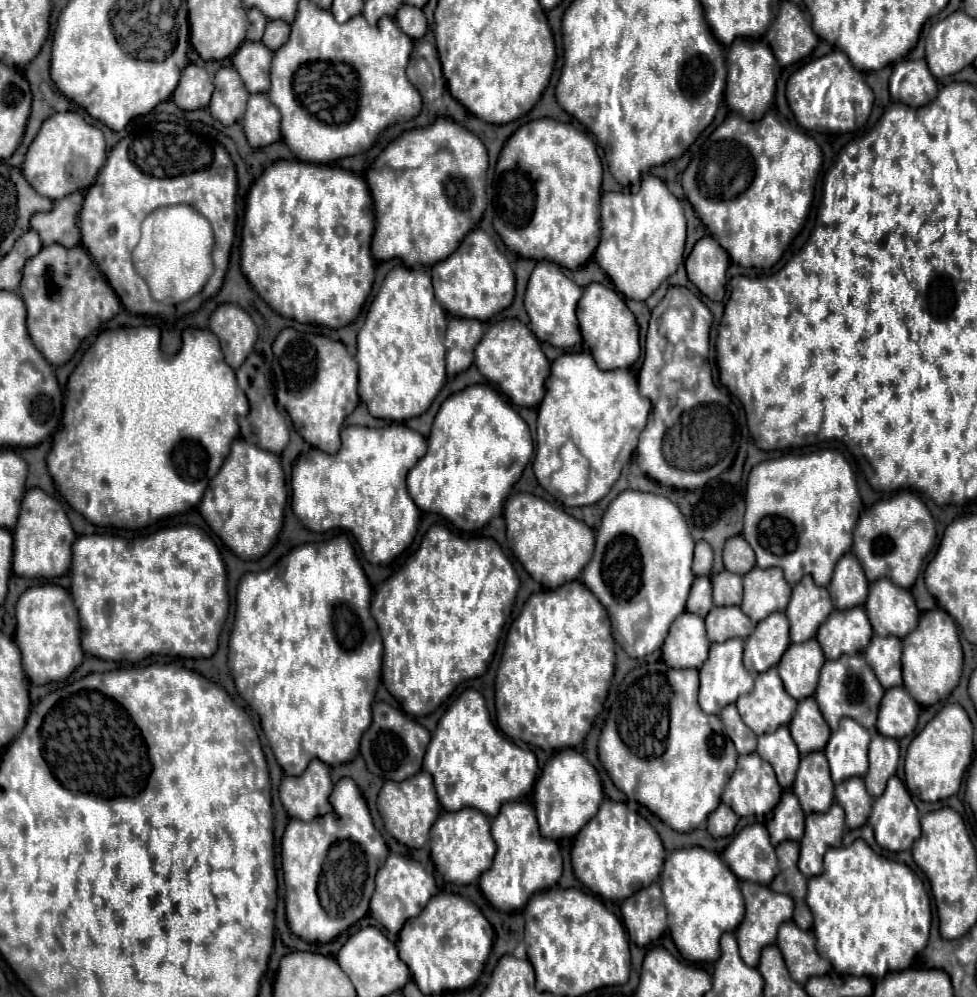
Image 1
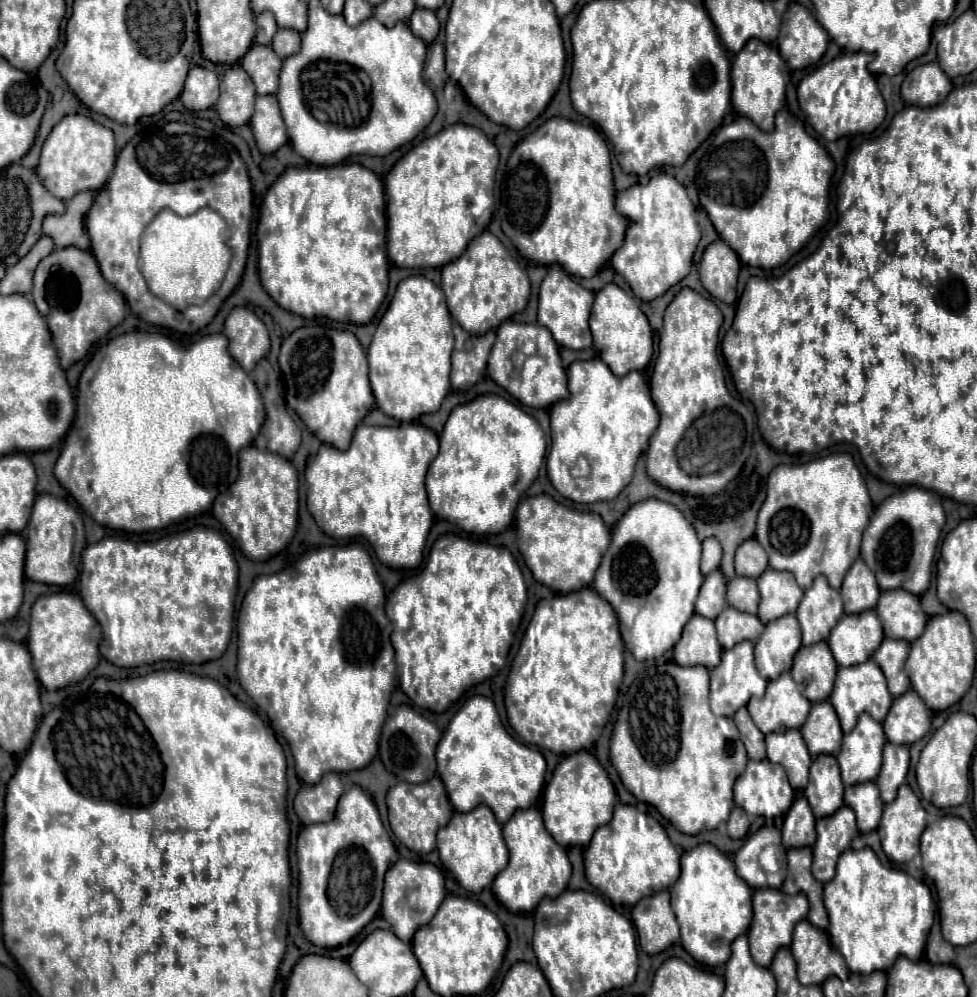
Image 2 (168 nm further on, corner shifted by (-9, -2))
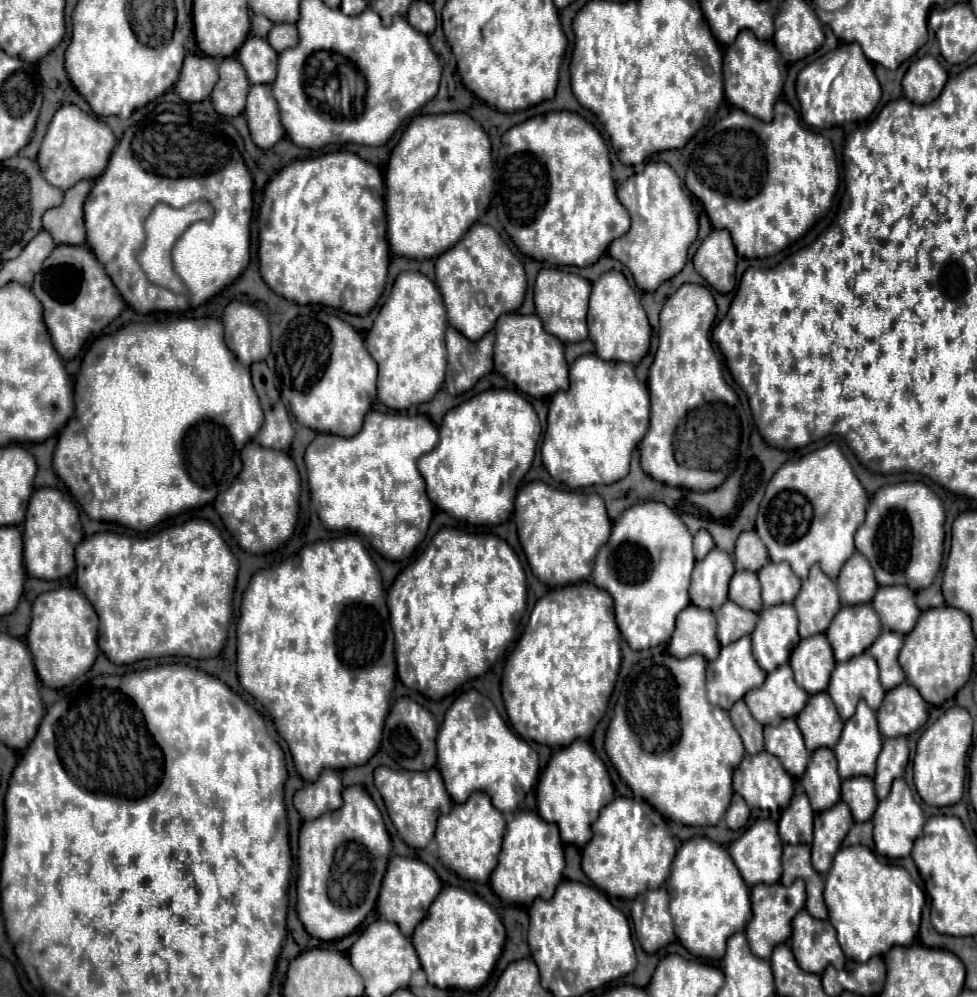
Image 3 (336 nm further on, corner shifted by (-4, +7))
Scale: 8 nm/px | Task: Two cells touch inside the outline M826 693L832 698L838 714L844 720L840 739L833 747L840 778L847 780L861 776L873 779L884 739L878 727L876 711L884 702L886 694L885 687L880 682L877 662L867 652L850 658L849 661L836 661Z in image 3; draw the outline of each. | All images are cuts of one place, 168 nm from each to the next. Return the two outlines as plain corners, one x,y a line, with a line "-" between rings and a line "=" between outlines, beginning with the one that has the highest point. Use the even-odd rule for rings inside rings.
866,652
850,658
849,661
836,661
836,665
830,676
830,682
828,687
826,687
826,693
832,698
841,719
847,721
853,717
859,701
865,701
869,705
869,709
877,711
879,706
884,702
886,691
880,682
877,662
874,662
872,655
868,655
=
859,701
854,711
853,717
844,721
842,734
833,747
833,753
837,758
838,771
842,780
856,776
874,778
878,754
881,753
883,735
878,727
876,711
869,709
865,701

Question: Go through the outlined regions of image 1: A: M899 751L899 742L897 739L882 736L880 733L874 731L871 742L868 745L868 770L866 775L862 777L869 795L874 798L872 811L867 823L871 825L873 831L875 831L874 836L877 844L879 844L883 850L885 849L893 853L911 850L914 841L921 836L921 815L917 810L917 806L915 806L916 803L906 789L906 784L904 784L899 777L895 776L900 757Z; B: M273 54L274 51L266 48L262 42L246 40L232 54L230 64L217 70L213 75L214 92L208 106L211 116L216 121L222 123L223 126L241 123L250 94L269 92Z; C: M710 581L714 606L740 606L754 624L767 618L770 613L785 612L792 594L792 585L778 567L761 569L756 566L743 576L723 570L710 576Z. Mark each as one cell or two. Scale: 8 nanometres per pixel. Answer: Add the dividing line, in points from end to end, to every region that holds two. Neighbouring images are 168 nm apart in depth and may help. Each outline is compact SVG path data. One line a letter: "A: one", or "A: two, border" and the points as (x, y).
A: two, border (894, 776), (887, 781), (883, 792), (874, 798)
B: two, border (229, 64), (237, 71), (244, 87), (250, 93)
C: two, border (742, 576), (743, 591), (740, 605)

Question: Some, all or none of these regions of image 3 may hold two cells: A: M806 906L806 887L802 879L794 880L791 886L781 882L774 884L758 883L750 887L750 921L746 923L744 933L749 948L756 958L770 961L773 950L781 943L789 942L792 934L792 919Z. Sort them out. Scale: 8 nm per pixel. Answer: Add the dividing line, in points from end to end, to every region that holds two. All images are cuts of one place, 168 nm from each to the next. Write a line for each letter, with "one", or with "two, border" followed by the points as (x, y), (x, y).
A: one

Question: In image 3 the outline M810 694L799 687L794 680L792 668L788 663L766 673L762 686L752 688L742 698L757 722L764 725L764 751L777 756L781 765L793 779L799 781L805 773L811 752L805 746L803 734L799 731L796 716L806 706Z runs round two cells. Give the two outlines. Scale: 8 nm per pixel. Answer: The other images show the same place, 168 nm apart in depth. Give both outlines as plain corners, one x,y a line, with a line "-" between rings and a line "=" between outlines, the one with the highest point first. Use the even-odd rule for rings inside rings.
788,663
766,673
762,686
752,688
742,698
753,718
762,725
778,725
780,721
794,718
806,706
810,694
794,680
=
796,717
782,720
778,725
764,725
764,751
777,756
796,781
803,777
812,755
805,746

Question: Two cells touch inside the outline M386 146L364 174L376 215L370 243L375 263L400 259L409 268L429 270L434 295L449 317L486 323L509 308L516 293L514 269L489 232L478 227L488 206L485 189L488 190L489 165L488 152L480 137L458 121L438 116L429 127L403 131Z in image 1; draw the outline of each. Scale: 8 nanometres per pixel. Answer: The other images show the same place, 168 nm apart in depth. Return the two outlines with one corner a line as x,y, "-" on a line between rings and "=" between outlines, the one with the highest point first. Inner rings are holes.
444,116
429,127
403,131
386,146
364,174
376,215
371,256
375,263
400,259
409,268
429,270
449,257
483,218
487,149
480,137
=
479,227
470,231
449,257
429,269
434,295
449,317
484,323
512,305
516,293
513,271
506,254
498,249
489,232

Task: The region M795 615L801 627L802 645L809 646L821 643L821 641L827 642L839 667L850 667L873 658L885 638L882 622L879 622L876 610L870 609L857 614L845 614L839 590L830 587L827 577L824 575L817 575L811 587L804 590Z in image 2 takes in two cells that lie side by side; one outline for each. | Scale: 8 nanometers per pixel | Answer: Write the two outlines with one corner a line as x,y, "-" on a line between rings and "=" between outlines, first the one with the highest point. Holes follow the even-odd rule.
817,575
804,595
795,615
801,627
802,645
827,642
835,624
845,614
839,590
834,590
827,577
=
875,609
844,614
835,624
827,639
827,644
839,667
850,667
873,658
880,647
883,634

